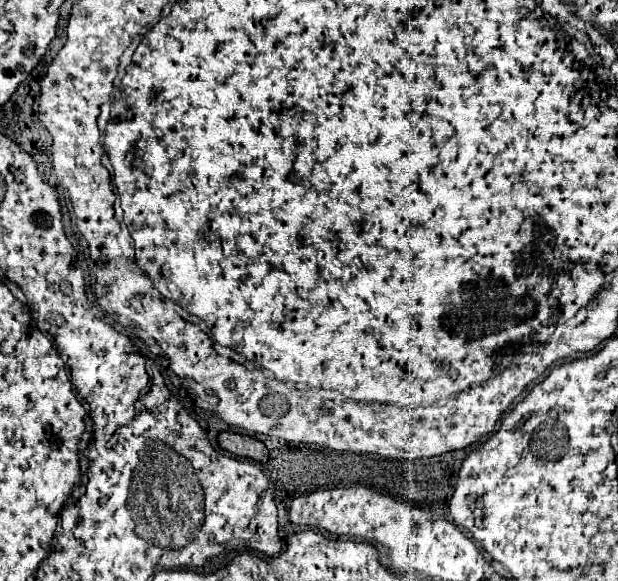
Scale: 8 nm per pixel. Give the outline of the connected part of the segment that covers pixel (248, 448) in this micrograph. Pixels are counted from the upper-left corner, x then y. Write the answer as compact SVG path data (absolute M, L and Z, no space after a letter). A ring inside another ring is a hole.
M223 431L219 435L219 445L221 445L221 449L225 449L225 451L237 455L237 457L247 457L247 459L253 459L253 461L259 461L259 463L265 463L269 459L267 447L261 441L247 437L247 435Z

